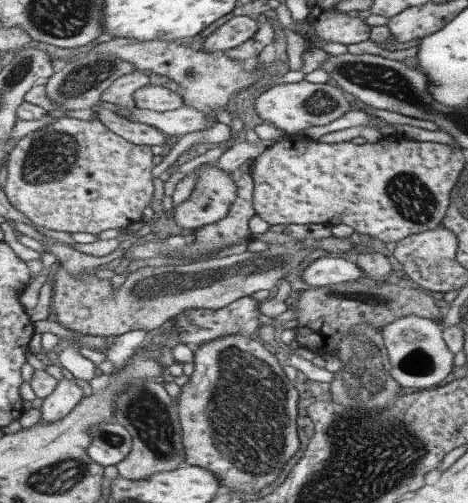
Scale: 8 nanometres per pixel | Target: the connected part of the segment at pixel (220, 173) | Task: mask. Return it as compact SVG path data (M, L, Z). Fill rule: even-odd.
M213 163L201 164L200 169L201 173L188 200L174 207L175 223L186 233L223 219L237 197L238 185L235 173L219 169Z

